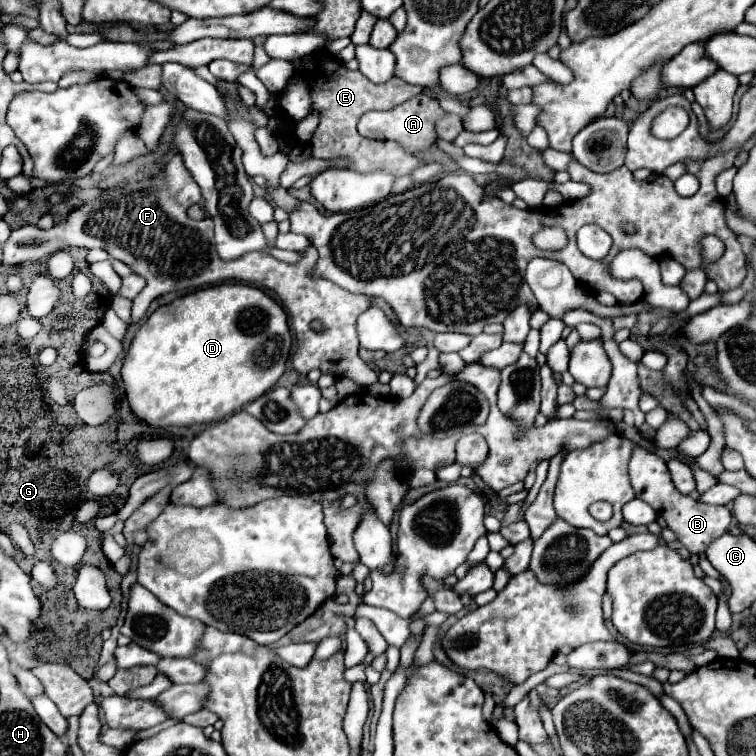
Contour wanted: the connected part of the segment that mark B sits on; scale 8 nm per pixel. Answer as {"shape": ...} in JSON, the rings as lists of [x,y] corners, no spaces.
{"shape":[[[634,446],[632,450],[632,458],[628,464],[630,470],[630,482],[632,488],[636,492],[636,498],[648,502],[652,508],[656,508],[656,514],[660,514],[668,528],[678,536],[678,540],[694,554],[702,554],[706,550],[706,546],[718,538],[720,534],[724,534],[730,524],[732,524],[732,514],[726,506],[712,506],[712,504],[704,504],[700,500],[694,500],[692,496],[684,496],[680,494],[670,480],[666,462],[662,458],[658,458],[656,454],[648,452],[642,446]]]}

